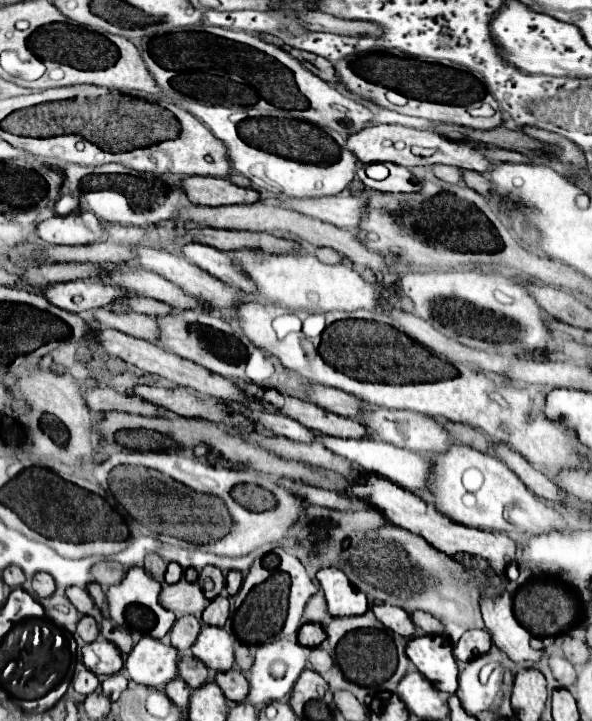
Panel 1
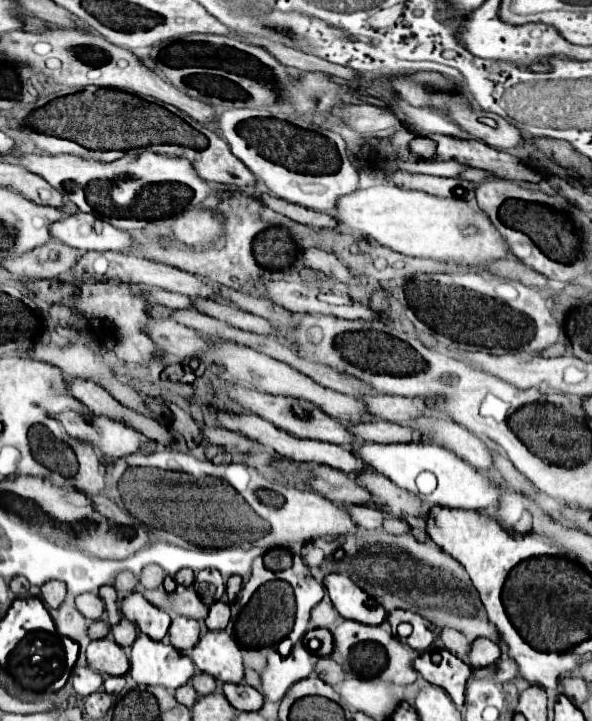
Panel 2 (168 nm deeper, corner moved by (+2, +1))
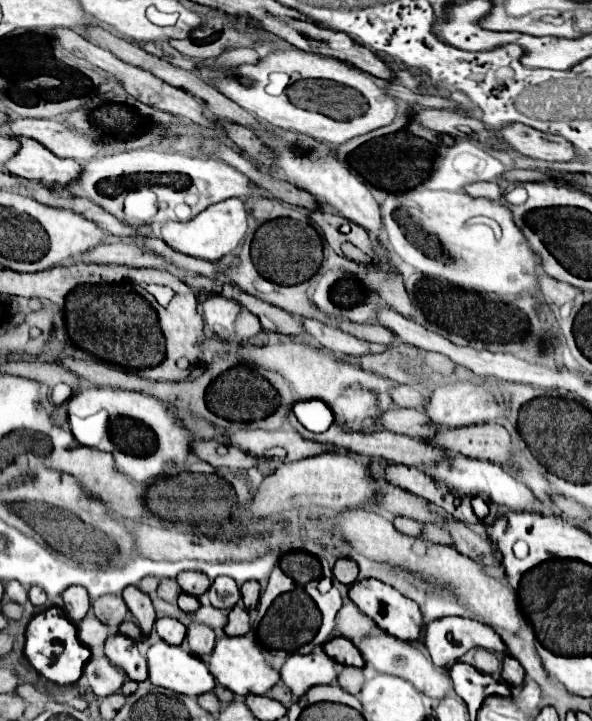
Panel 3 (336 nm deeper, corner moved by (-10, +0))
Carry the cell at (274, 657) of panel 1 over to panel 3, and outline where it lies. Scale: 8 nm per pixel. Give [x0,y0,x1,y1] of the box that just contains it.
[280,645,342,701]

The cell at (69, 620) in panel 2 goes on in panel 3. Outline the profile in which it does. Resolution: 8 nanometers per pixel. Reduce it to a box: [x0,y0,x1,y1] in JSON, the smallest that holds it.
[78,613,110,653]

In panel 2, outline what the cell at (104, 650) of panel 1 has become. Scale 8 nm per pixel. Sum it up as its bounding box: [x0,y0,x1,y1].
[86,638,128,676]

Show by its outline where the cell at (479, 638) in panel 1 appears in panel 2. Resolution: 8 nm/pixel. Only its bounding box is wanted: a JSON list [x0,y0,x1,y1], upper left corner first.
[468,638,500,668]

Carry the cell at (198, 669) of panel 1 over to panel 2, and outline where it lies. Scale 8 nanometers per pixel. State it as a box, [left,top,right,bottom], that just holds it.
[192,670,218,696]

